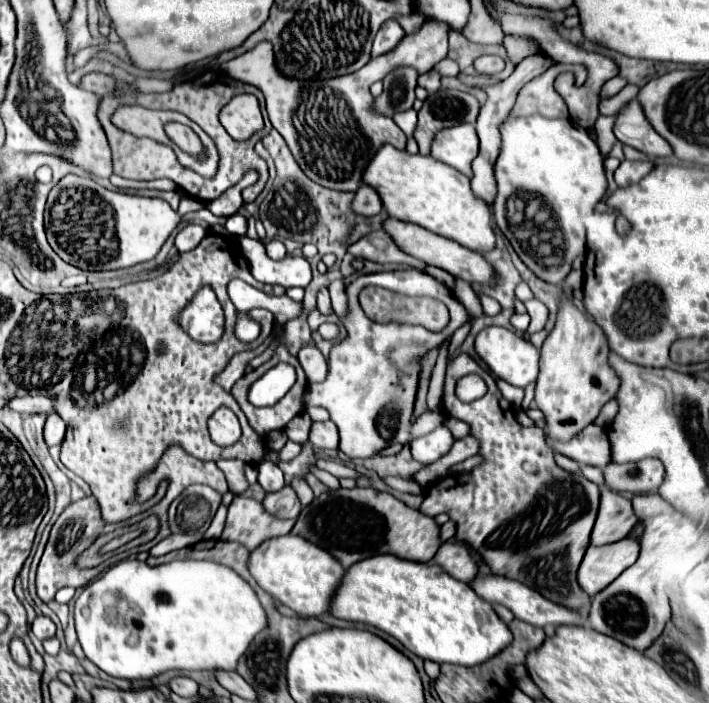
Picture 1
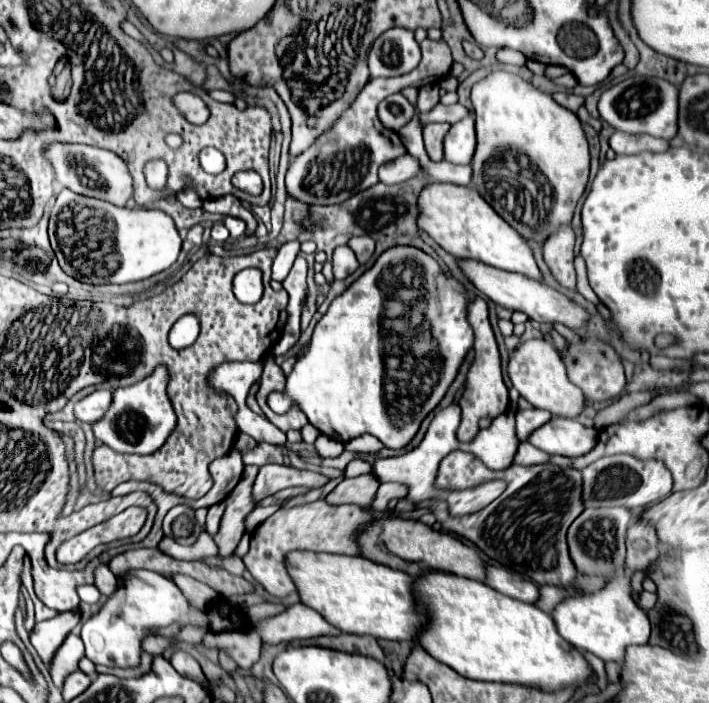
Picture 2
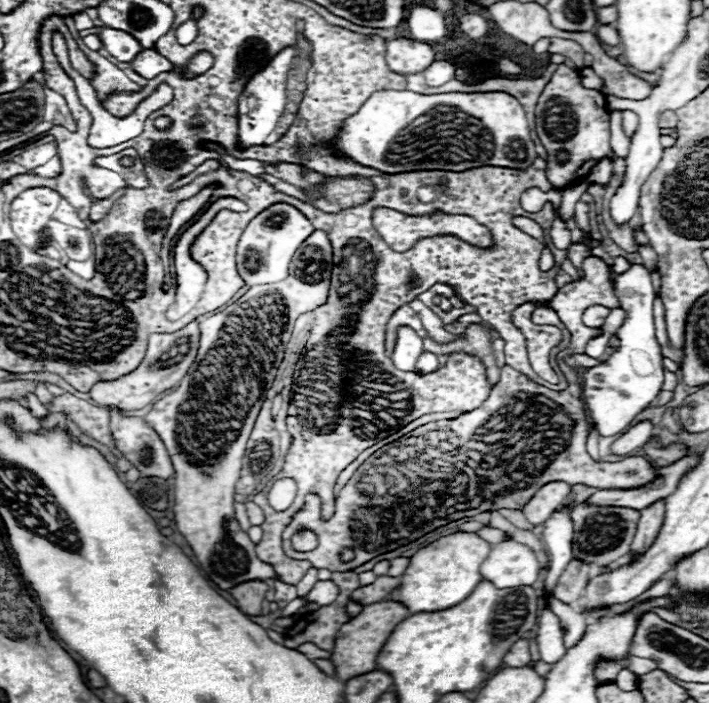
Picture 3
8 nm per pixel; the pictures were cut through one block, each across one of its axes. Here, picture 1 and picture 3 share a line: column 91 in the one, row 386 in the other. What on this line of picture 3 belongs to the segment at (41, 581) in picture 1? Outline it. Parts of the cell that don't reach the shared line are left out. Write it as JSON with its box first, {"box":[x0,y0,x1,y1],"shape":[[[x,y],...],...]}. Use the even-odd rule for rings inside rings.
{"box":[282,370,656,572],"shape":[[[502,370],[502,378],[492,388],[490,396],[486,402],[472,410],[466,412],[458,418],[452,420],[438,420],[438,422],[428,422],[410,434],[418,436],[402,436],[380,450],[376,450],[348,480],[348,484],[340,490],[336,496],[336,510],[334,516],[326,522],[316,524],[316,534],[318,534],[318,546],[312,552],[296,552],[290,544],[290,536],[294,530],[298,530],[298,518],[294,516],[292,522],[286,526],[282,532],[282,544],[284,552],[290,558],[306,558],[312,562],[314,568],[328,568],[332,572],[344,572],[344,570],[354,570],[356,566],[368,562],[370,558],[392,552],[400,546],[406,546],[420,536],[446,526],[448,522],[460,520],[460,518],[470,518],[480,512],[490,512],[490,510],[500,510],[500,508],[510,508],[510,510],[522,510],[526,502],[548,482],[568,482],[568,484],[586,484],[592,488],[600,490],[610,490],[610,488],[644,488],[654,482],[656,474],[654,468],[648,460],[640,456],[630,456],[624,458],[616,464],[602,462],[596,464],[588,452],[586,452],[586,436],[588,436],[588,420],[586,420],[586,408],[582,402],[582,386],[580,386],[580,370],[570,370],[570,386],[562,392],[548,390],[546,386],[540,386],[532,382],[528,376],[520,374],[518,370]],[[494,424],[496,426],[496,452],[494,454],[480,454],[480,458],[472,458],[470,450],[474,448],[472,440],[478,440],[474,434],[486,434],[486,426]],[[342,548],[352,548],[356,558],[350,562],[340,560],[340,550]]]}

